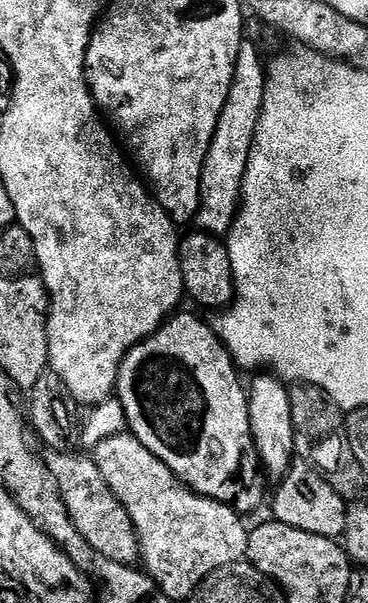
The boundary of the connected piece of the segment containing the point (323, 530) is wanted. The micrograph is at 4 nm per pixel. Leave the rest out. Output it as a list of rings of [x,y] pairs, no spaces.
[[[307,462],[291,464],[278,484],[281,485],[273,496],[272,519],[287,526],[295,526],[295,530],[307,530],[307,534],[319,534],[319,538],[337,540],[344,537],[347,526],[347,500],[336,493],[328,479],[311,464]]]

